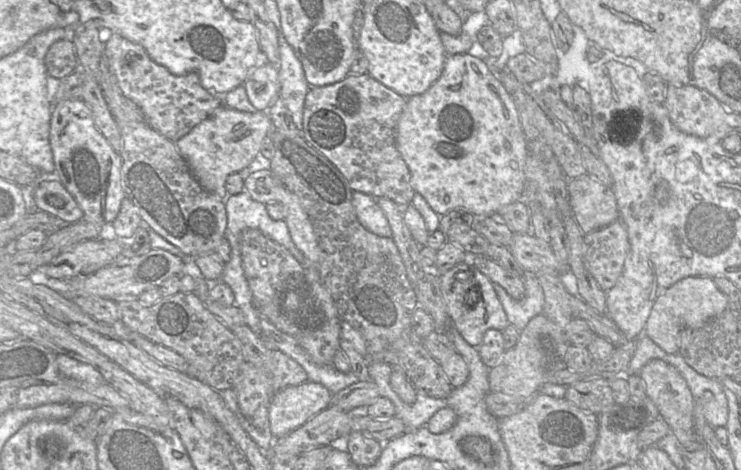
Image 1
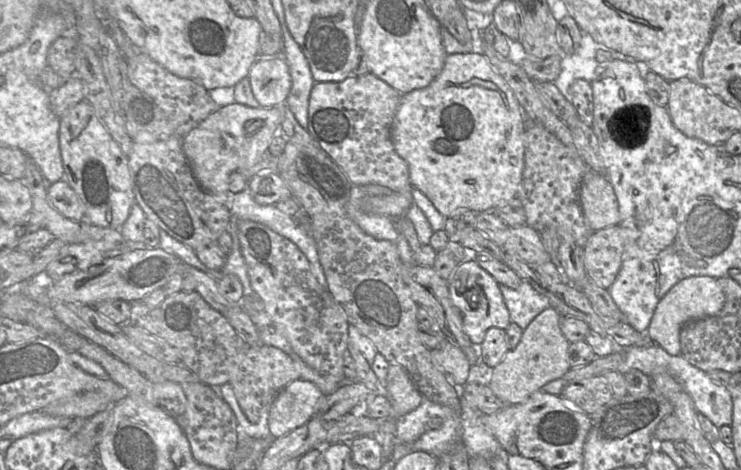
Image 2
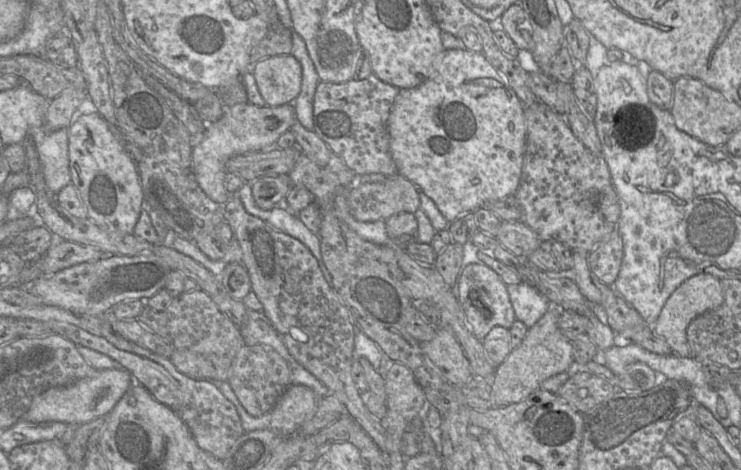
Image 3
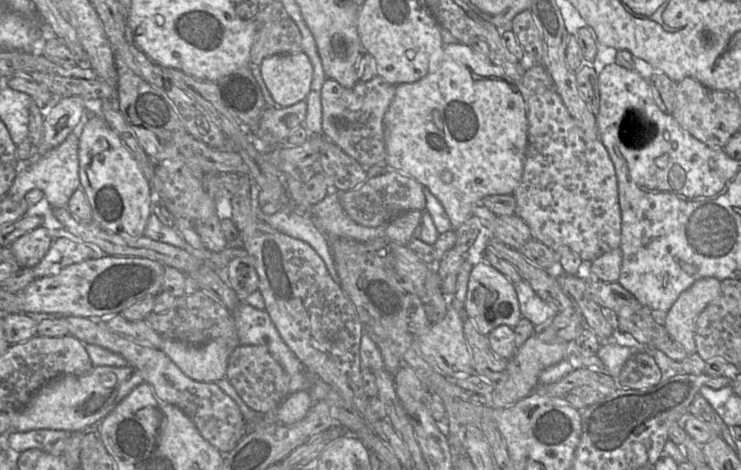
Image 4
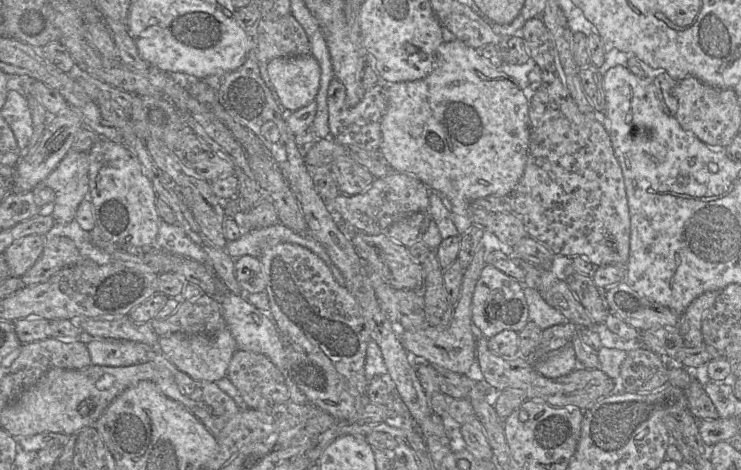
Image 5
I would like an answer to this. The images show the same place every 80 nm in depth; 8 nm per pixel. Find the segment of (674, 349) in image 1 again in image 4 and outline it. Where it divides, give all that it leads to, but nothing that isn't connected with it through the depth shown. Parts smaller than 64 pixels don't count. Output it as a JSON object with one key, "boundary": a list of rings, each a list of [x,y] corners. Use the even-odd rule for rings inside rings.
{"boundary":[[[702,278],[683,291],[665,314],[664,328],[669,337],[689,355],[696,354],[694,325],[699,314],[720,295],[721,281]]]}

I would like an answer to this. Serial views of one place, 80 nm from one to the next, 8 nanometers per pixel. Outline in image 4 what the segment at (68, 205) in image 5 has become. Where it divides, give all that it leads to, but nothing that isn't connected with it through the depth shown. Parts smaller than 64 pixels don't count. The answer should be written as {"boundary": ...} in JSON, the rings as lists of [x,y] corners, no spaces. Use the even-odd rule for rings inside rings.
{"boundary":[[[84,108],[80,122],[61,144],[41,157],[33,158],[31,156],[31,161],[21,163],[21,167],[17,171],[13,183],[7,192],[7,195],[12,200],[19,201],[24,198],[28,191],[39,189],[44,193],[44,198],[47,199],[53,209],[67,207],[71,195],[80,188],[78,142],[83,126],[90,117],[90,115],[85,115],[85,112]]]}

